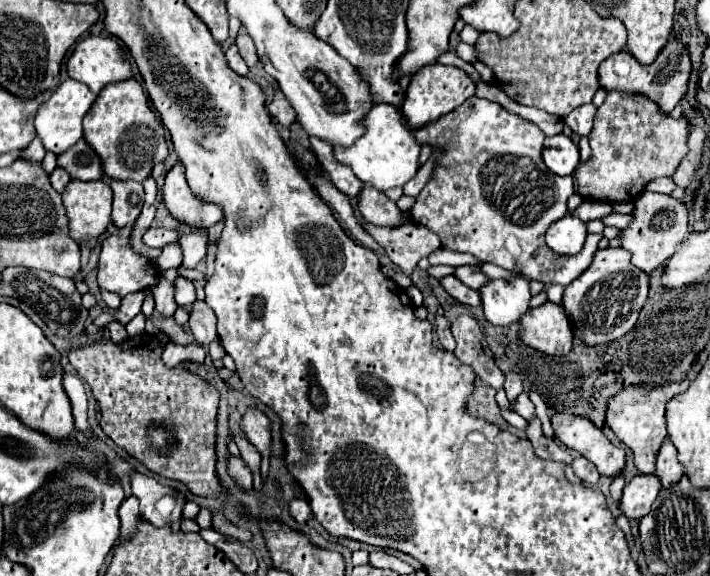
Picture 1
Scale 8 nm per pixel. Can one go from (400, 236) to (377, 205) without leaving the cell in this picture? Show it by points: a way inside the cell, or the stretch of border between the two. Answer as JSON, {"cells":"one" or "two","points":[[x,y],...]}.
{"cells":"two","points":[[363,221],[374,223],[383,227],[400,227],[410,222]]}

